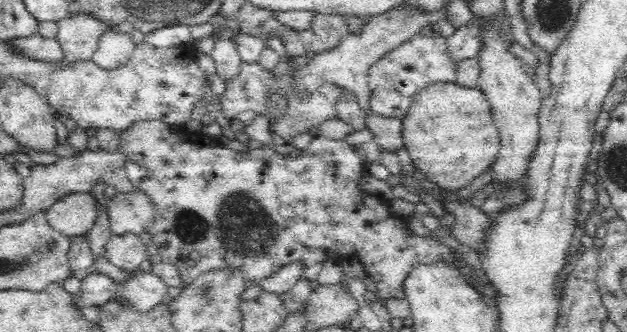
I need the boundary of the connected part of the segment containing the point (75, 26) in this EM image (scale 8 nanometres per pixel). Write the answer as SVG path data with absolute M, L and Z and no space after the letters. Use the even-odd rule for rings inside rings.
M66 17L57 22L58 31L55 36L60 44L62 56L50 74L60 68L71 66L76 62L87 62L93 57L98 47L98 37L107 25L90 17Z

